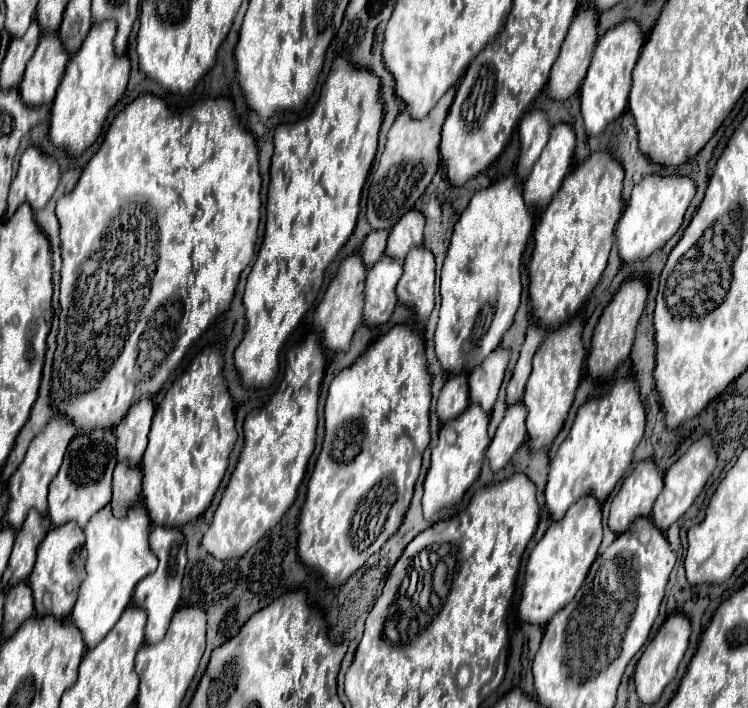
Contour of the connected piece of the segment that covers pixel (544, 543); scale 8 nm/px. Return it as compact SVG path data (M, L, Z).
M588 493L582 495L560 521L552 523L542 541L530 551L522 599L518 605L520 619L534 625L546 625L548 619L552 619L552 615L560 611L560 607L568 605L586 579L586 573L598 555L600 541L602 511L596 497Z

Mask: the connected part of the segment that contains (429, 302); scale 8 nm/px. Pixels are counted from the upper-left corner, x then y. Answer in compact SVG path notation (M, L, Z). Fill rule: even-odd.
M424 245L412 247L404 259L404 275L396 287L398 301L414 307L426 321L434 307L434 255Z

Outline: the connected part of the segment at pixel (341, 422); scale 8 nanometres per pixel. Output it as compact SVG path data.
M402 323L402 325L394 325L388 333L384 333L382 337L378 337L358 359L352 367L340 371L340 375L336 375L336 379L330 385L328 397L326 397L326 407L324 407L324 427L326 427L326 435L324 435L324 443L322 443L322 451L318 455L314 473L308 481L308 495L304 501L304 507L300 511L300 519L298 519L298 555L300 561L304 565L308 565L310 569L316 569L324 581L334 587L334 585L342 585L352 573L356 573L364 561L380 551L380 547L388 541L388 537L400 527L404 513L408 511L410 499L412 499L412 491L414 491L414 483L418 479L420 473L420 463L422 463L422 455L428 447L428 409L430 409L430 383L432 383L432 375L428 371L428 361L424 355L424 339L422 333L418 331L418 327Z

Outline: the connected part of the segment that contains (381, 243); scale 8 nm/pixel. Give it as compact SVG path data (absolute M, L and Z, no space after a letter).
M372 231L364 243L362 243L362 259L364 265L370 269L376 261L382 259L386 251L386 241L388 241L388 231Z

